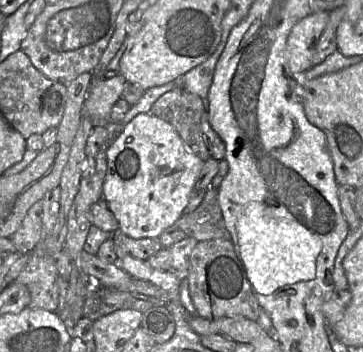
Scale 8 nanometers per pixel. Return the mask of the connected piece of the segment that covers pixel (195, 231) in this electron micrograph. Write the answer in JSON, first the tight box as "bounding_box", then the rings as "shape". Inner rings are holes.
{"bounding_box":[158,187,231,248],"shape":[[[209,187],[202,203],[191,213],[183,214],[158,237],[163,248],[194,238],[198,242],[211,239],[231,240],[219,202],[219,190]]]}

